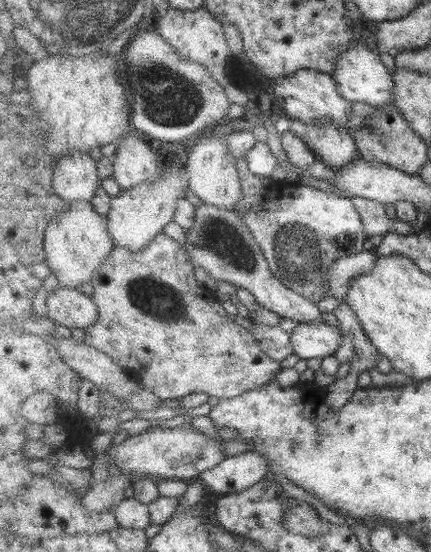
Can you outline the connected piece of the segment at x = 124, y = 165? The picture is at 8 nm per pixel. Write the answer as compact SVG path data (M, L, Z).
M133 131L119 142L113 158L113 176L122 190L155 182L166 165L158 161L158 153L148 144L148 138Z

